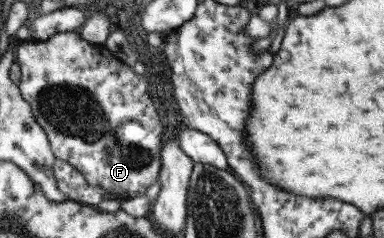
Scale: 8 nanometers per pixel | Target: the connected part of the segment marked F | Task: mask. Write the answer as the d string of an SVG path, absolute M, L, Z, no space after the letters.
M78 31L57 33L48 41L33 42L17 47L20 65L18 86L31 105L31 113L45 130L56 159L72 165L93 187L104 189L112 199L128 200L145 194L147 187L158 181L161 169L163 131L153 99L147 94L145 76L133 72L103 44L84 41Z

